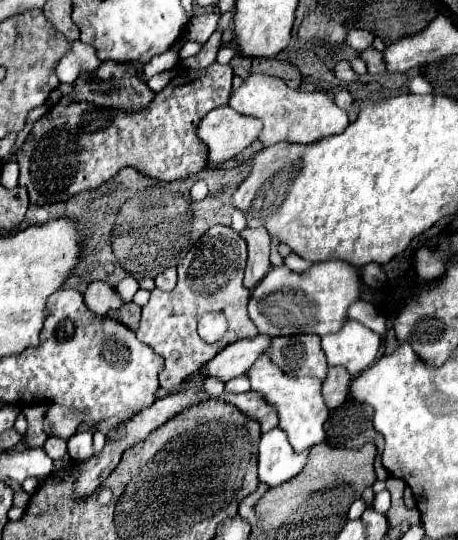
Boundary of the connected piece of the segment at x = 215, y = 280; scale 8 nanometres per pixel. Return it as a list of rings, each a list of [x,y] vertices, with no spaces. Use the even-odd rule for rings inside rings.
[[[214,225],[190,249],[190,253],[184,257],[184,261],[178,263],[178,285],[176,285],[176,289],[168,291],[168,293],[160,291],[160,289],[152,291],[152,297],[150,297],[148,305],[142,307],[142,321],[140,321],[140,327],[136,331],[136,337],[138,337],[138,341],[150,345],[150,349],[154,349],[154,353],[158,357],[162,357],[162,371],[160,371],[158,379],[160,379],[160,387],[164,391],[178,389],[184,379],[188,379],[192,373],[196,373],[206,361],[210,361],[230,341],[236,341],[236,339],[242,339],[242,337],[250,337],[250,335],[256,333],[256,327],[254,327],[254,323],[250,323],[250,317],[246,313],[246,305],[248,305],[250,293],[242,285],[244,267],[246,267],[246,241],[232,227]],[[212,311],[218,311],[218,313],[222,313],[226,317],[228,331],[226,331],[226,335],[220,341],[206,343],[198,335],[198,319],[204,313],[212,313]]]

